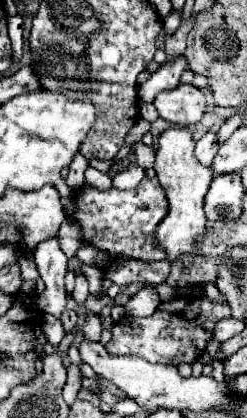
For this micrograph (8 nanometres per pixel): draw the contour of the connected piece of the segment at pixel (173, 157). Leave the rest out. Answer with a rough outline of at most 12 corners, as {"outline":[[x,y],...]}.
{"outline":[[191,128],[157,138],[153,168],[169,214],[157,238],[167,258],[205,234],[213,172],[195,158]]}

